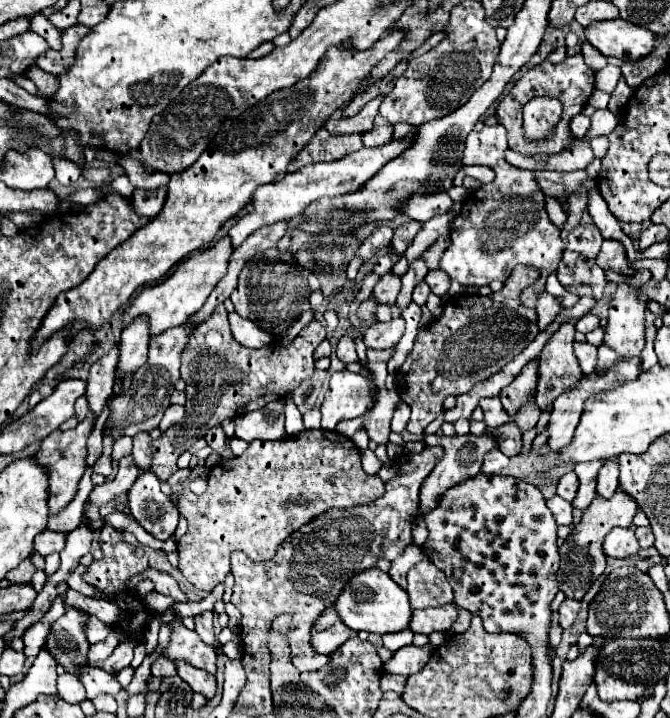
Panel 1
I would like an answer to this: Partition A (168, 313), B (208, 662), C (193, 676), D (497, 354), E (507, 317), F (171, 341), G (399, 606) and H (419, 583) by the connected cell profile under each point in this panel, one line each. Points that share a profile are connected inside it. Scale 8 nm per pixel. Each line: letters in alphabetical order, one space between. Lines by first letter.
A
B
C
D E
F
G
H

